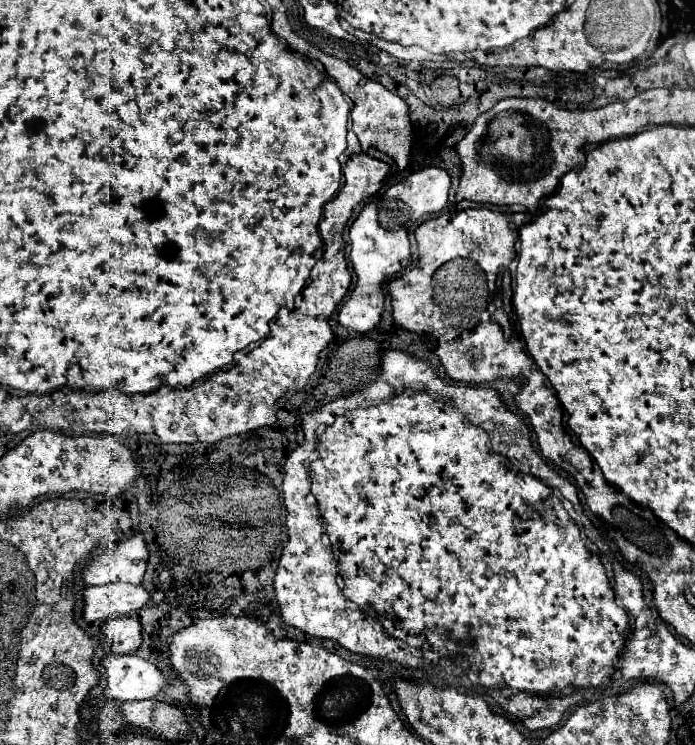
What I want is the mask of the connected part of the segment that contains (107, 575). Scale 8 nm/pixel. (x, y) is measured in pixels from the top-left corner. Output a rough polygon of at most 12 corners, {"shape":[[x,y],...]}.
{"shape":[[142,535],[84,569],[86,585],[140,585],[150,551]]}

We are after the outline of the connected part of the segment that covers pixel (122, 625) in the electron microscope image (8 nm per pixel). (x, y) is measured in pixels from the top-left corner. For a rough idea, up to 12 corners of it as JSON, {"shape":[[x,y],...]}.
{"shape":[[134,617],[106,623],[112,653],[134,653],[142,625]]}

